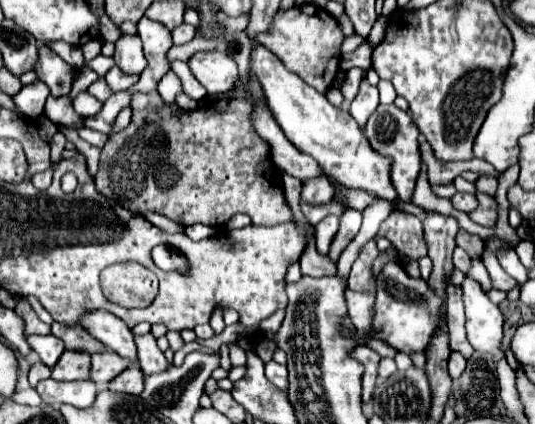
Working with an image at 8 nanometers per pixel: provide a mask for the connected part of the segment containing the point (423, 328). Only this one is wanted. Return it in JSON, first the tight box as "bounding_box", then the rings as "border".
{"bounding_box":[343,261,445,353],"border":[[[391,261],[385,265],[385,269],[377,277],[377,301],[373,307],[373,323],[367,333],[361,333],[359,329],[343,329],[343,335],[349,339],[355,339],[359,345],[367,343],[369,339],[381,339],[403,353],[425,353],[429,347],[429,341],[433,339],[435,331],[445,321],[445,315],[441,313],[443,299],[429,289],[425,281],[413,279],[405,273],[405,269]]]}

